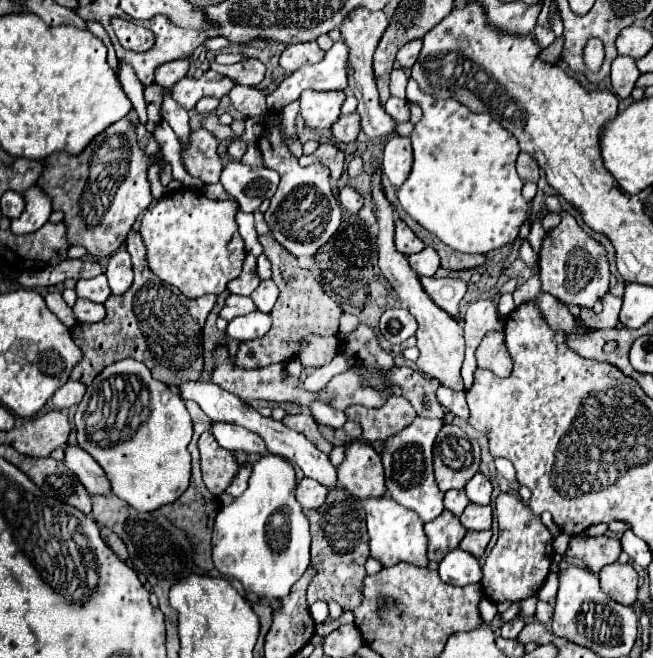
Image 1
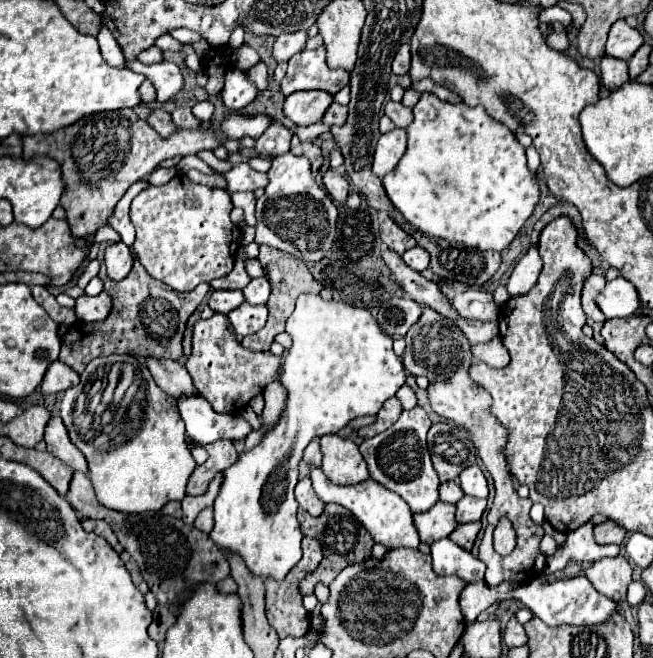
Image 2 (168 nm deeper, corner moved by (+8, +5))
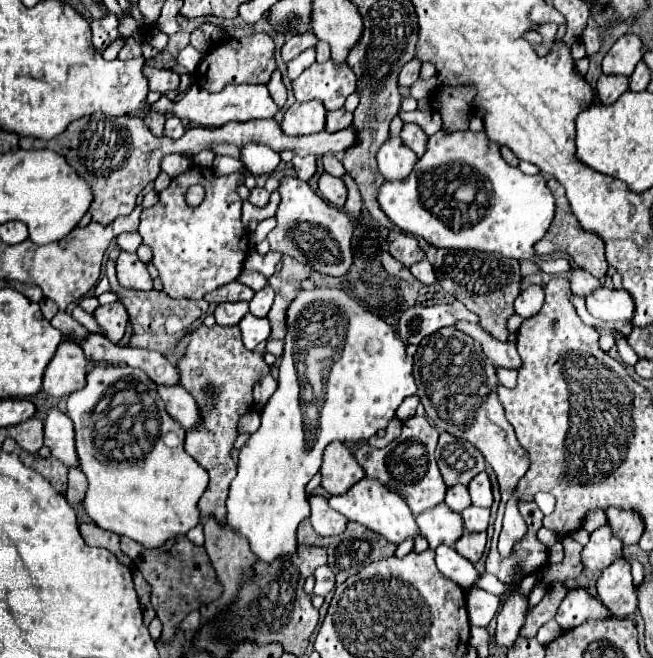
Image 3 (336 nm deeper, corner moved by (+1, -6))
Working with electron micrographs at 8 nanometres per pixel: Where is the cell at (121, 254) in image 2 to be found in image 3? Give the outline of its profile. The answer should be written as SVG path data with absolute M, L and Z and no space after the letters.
M121 251L121 255L117 257L117 277L119 285L125 289L139 289L139 291L153 289L153 279L147 271L147 265L139 261L137 253Z

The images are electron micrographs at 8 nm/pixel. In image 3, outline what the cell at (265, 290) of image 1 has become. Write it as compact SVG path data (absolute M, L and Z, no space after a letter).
M267 285L265 289L261 289L261 291L257 291L255 293L255 297L251 299L251 313L255 315L255 317L267 317L267 313L269 313L269 309L271 309L271 305L273 305L273 289Z

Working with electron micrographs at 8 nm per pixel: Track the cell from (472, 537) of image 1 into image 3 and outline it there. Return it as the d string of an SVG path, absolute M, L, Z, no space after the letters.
M463 533L455 543L455 551L471 563L477 563L485 549L485 537L487 533Z

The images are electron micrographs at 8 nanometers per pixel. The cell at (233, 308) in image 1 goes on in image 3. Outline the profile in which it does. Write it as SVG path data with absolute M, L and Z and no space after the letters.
M241 301L241 303L219 303L213 315L217 319L217 325L229 327L229 325L237 325L245 313L249 313L249 305Z

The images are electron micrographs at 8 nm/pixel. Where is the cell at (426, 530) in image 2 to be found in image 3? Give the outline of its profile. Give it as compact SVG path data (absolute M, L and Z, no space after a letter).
M439 503L433 509L427 509L417 517L421 535L429 541L429 549L439 545L453 545L463 535L461 515L451 511L445 503Z

